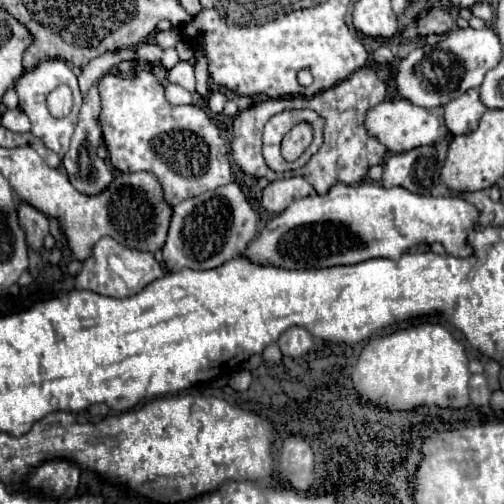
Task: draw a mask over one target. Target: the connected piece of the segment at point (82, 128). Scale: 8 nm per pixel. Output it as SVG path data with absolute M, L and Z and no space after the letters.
M92 87L88 91L88 95L84 97L84 103L82 103L82 109L78 115L78 123L76 123L76 131L72 135L70 149L62 159L64 169L66 169L72 185L82 193L88 193L88 195L100 193L106 189L106 185L114 177L114 171L98 157L98 147L102 143L104 143L104 139L102 139L102 123L100 123L100 95L98 95L98 89Z

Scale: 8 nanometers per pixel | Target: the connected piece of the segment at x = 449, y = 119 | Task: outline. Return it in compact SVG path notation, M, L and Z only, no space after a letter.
M468 89L464 95L452 99L444 107L444 123L452 135L472 133L472 129L476 129L484 111L486 107L480 101L480 93L476 89Z

